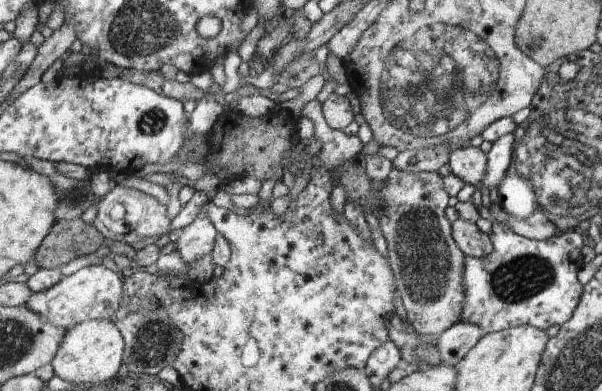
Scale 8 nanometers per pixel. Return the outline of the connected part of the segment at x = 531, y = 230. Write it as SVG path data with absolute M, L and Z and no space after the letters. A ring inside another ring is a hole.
M491 204L490 212L492 221L498 221L500 224L506 224L516 234L530 238L530 240L548 240L554 234L559 234L560 230L554 222L550 222L546 218L546 214L536 210L532 216L528 218L518 218L504 210L501 204Z

